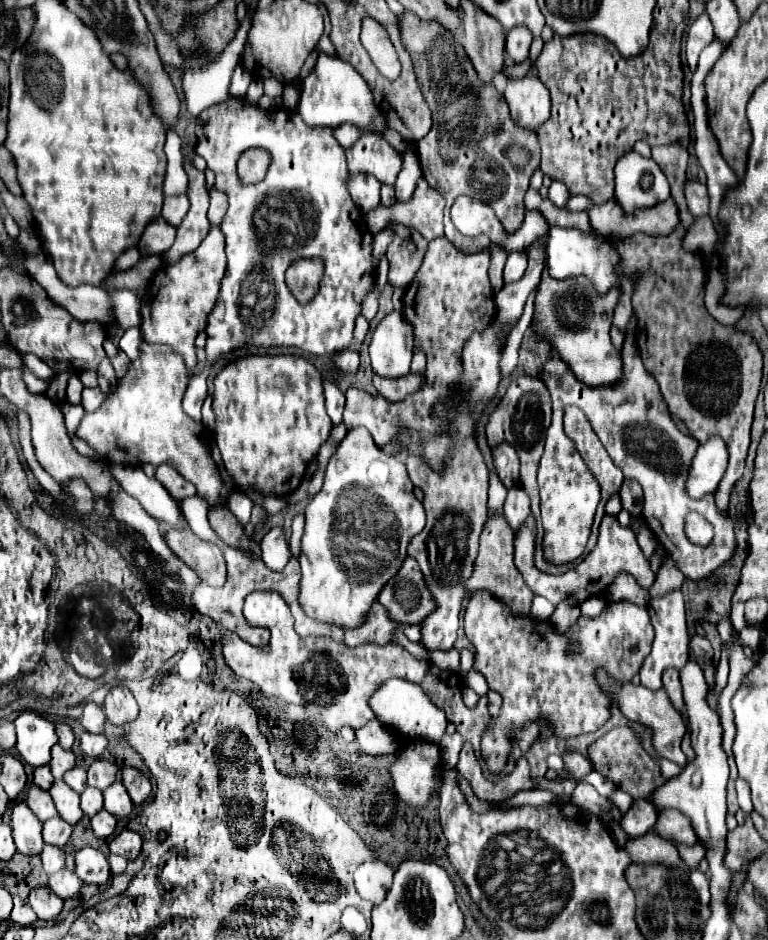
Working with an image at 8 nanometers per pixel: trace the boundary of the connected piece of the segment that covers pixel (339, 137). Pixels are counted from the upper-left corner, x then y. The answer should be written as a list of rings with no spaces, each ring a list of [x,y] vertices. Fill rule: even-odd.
[[[340,125],[340,127],[336,127],[333,132],[336,141],[338,141],[344,149],[352,146],[358,140],[358,137],[362,135],[354,125]]]

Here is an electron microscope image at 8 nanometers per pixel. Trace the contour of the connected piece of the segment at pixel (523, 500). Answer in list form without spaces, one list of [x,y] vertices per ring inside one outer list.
[[[514,485],[512,489],[508,489],[508,497],[506,497],[506,503],[504,503],[504,515],[506,515],[506,521],[510,523],[510,527],[514,531],[530,515],[530,499],[520,485]]]

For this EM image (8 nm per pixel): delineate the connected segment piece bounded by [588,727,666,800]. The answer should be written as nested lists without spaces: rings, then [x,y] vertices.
[[[630,727],[612,729],[612,733],[606,733],[593,742],[588,748],[588,755],[589,752],[595,752],[594,758],[592,755],[595,769],[616,785],[620,785],[620,788],[634,800],[643,797],[648,799],[649,790],[654,791],[658,785],[666,781],[660,773],[658,761],[646,753],[646,749],[642,747],[642,741],[636,737],[636,733]]]

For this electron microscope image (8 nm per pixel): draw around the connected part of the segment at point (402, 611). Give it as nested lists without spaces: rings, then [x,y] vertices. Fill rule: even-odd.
[[[414,559],[404,561],[398,575],[382,589],[378,601],[390,611],[390,617],[402,625],[422,623],[434,611],[430,589],[426,589],[426,581]]]

